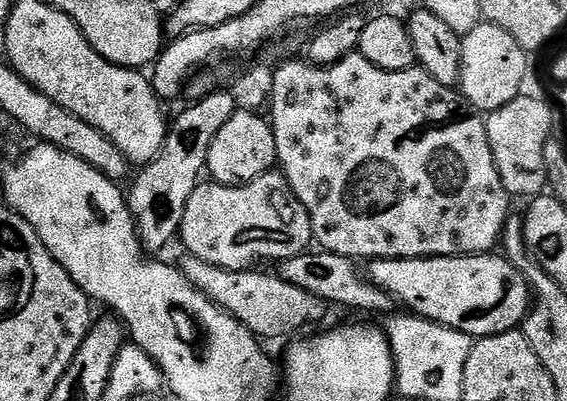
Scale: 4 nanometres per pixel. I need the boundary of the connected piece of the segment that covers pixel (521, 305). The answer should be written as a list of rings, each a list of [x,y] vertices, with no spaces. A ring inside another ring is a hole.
[[[501,254],[484,256],[424,256],[414,260],[378,260],[368,265],[367,275],[375,286],[392,296],[402,309],[424,320],[434,320],[474,338],[514,331],[531,311],[529,283],[515,265]]]

